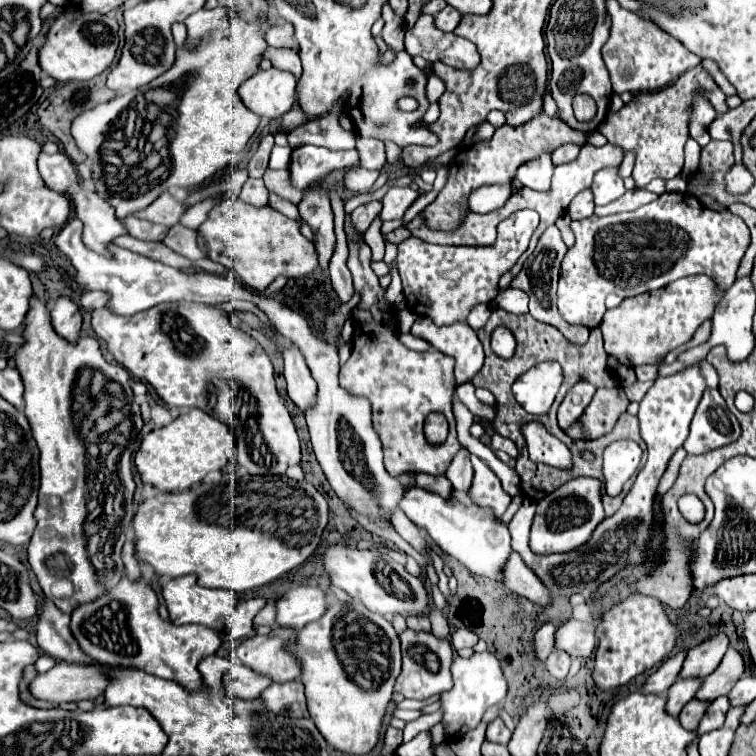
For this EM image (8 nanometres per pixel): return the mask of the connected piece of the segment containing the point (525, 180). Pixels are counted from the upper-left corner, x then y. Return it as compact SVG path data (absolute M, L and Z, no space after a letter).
M546 153L526 165L522 165L516 173L516 179L530 189L538 189L538 191L548 191L551 186L554 165L551 160L551 154Z

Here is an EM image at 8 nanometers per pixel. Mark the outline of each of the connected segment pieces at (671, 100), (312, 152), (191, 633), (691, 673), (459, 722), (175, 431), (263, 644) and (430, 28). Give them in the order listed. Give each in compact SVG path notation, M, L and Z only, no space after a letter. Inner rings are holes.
M698 65L662 91L634 95L634 99L628 105L624 105L620 111L608 113L604 123L598 127L598 131L606 135L612 145L620 145L624 151L632 151L632 149L636 151L636 165L632 177L636 179L638 187L644 187L656 177L672 179L676 177L676 173L681 173L684 165L684 145L690 137L688 119L692 113L694 91L700 93L704 99L708 99L718 114L728 111L726 95L702 69L702 65ZM638 147L642 155L638 155Z
M304 145L294 149L290 161L290 179L298 189L318 185L326 175L336 169L358 165L356 151L330 151L326 147Z
M122 579L100 599L80 605L72 613L70 629L80 647L102 663L122 663L144 669L146 673L164 679L176 679L176 683L184 683L184 687L192 687L192 691L196 691L202 683L198 663L204 657L214 655L222 641L214 629L204 625L176 627L172 623L164 623L156 609L158 597L144 579L136 583Z
M716 635L706 639L704 643L692 647L686 653L686 659L680 669L680 679L704 679L710 675L716 665L722 661L724 653L728 649L728 637L726 635Z
M490 651L474 653L468 659L454 657L452 677L454 677L454 687L448 693L440 695L440 703L442 703L442 711L444 711L442 725L444 725L446 735L450 735L450 739L458 739L466 731L472 731L472 729L476 729L476 725L480 725L482 715L490 705L500 703L506 697L508 685L506 685L500 661Z
M190 409L178 415L170 425L158 427L144 435L134 463L142 483L156 487L158 491L184 491L192 483L204 479L208 471L222 469L234 455L234 435L218 419L200 409Z
M276 629L272 635L254 635L244 639L234 651L236 659L256 673L268 675L274 683L294 681L300 675L300 665L284 649L284 641L292 639L294 631Z
M422 15L414 27L406 31L406 51L430 63L442 61L456 69L474 69L480 63L480 53L474 49L474 43L454 33L438 31L432 19L432 15Z

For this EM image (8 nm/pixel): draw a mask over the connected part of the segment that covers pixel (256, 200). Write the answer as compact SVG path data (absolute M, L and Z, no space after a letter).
M248 179L240 191L240 199L256 205L256 207L266 207L268 205L268 189L264 187L262 179Z

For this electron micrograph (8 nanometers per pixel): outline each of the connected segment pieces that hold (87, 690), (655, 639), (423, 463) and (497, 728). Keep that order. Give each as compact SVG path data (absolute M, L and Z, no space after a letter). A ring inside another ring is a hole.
M56 663L50 671L36 675L30 683L30 693L36 699L50 701L54 705L82 699L96 699L104 693L108 677L100 667L92 665L68 665Z
M628 595L626 599L618 601L608 611L604 611L598 623L596 629L598 645L592 669L594 685L602 691L608 691L628 683L630 679L652 669L666 655L670 655L680 635L682 631L668 619L664 605L656 597Z
M346 213L344 223L348 239L348 267L354 277L354 287L362 295L358 307L370 309L374 319L370 323L356 323L352 357L340 367L340 385L354 395L364 395L372 403L372 421L384 443L384 465L390 475L398 477L406 471L422 471L430 475L444 475L448 463L462 449L456 439L456 421L452 415L454 393L454 359L430 348L426 352L410 351L396 339L396 327L392 325L394 309L384 299L384 289L378 285L378 277L370 267L370 247L358 237ZM438 411L446 415L450 425L448 437L440 445L432 445L424 437L424 419L428 413Z
M500 717L494 719L494 721L488 725L486 735L488 735L488 741L494 741L494 743L508 743L510 737L512 737L510 729L504 725L504 721L502 721Z

